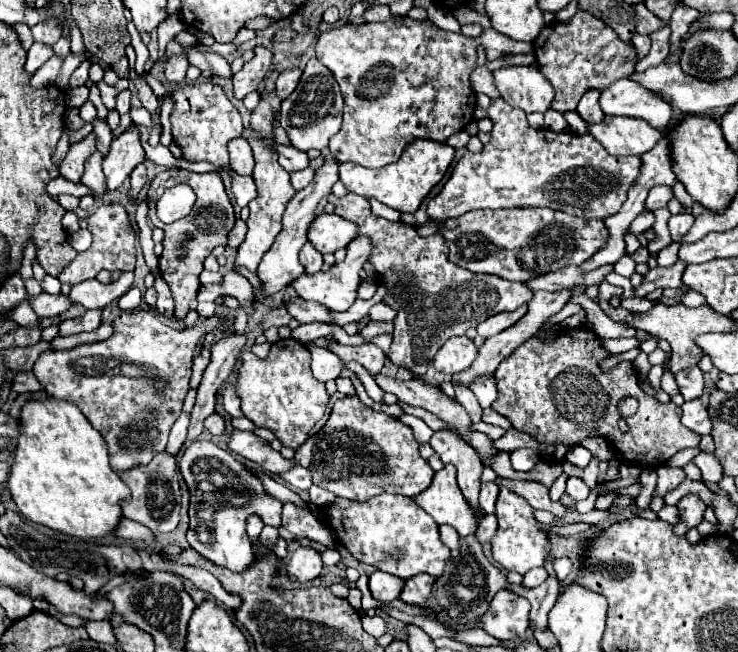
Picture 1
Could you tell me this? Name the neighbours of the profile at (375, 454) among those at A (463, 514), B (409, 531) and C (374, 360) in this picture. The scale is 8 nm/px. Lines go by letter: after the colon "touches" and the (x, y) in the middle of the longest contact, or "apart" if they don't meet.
A: touches (427, 486)
B: touches (375, 496)
C: apart

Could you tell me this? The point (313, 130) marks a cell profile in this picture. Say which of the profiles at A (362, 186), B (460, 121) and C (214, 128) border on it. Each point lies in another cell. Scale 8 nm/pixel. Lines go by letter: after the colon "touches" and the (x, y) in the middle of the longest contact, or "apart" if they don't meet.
A: apart
B: touches (341, 95)
C: apart

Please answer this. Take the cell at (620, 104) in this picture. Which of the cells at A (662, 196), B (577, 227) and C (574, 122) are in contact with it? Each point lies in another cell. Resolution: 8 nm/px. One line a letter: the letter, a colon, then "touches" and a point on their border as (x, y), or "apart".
A: apart
B: apart
C: apart

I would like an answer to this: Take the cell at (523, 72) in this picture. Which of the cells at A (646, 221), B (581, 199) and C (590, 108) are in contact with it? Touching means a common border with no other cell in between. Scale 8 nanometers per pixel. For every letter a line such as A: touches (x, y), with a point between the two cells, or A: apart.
A: apart
B: touches (514, 106)
C: apart

